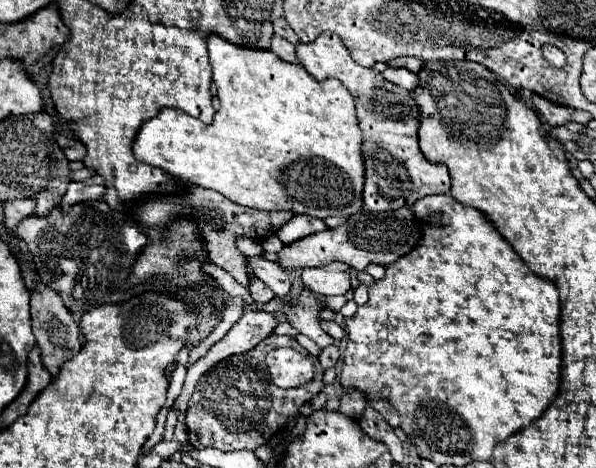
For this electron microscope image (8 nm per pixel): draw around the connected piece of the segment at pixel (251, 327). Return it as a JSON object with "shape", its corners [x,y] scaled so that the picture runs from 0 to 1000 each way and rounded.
{"shape":[[[416,660],[406,677],[403,677],[403,686],[396,686],[393,690],[393,699],[366,729],[366,733],[359,733],[352,746],[349,746],[349,754],[342,759],[342,763],[336,763],[319,788],[315,788],[315,801],[312,801],[312,818],[309,818],[309,831],[305,831],[305,840],[302,840],[302,848],[295,853],[295,861],[292,861],[292,874],[299,878],[299,882],[309,882],[312,874],[315,874],[315,857],[319,857],[319,844],[326,840],[326,827],[329,827],[329,818],[332,818],[332,810],[352,788],[352,784],[359,784],[362,776],[369,776],[372,767],[379,767],[379,763],[386,763],[386,759],[396,759],[396,754],[413,754],[413,750],[419,750],[419,746],[426,746],[436,729],[443,729],[446,720],[453,720],[456,712],[460,712],[460,699],[466,694],[466,686],[460,682],[460,673],[456,669],[446,669],[446,665],[423,665],[423,660]]]}

